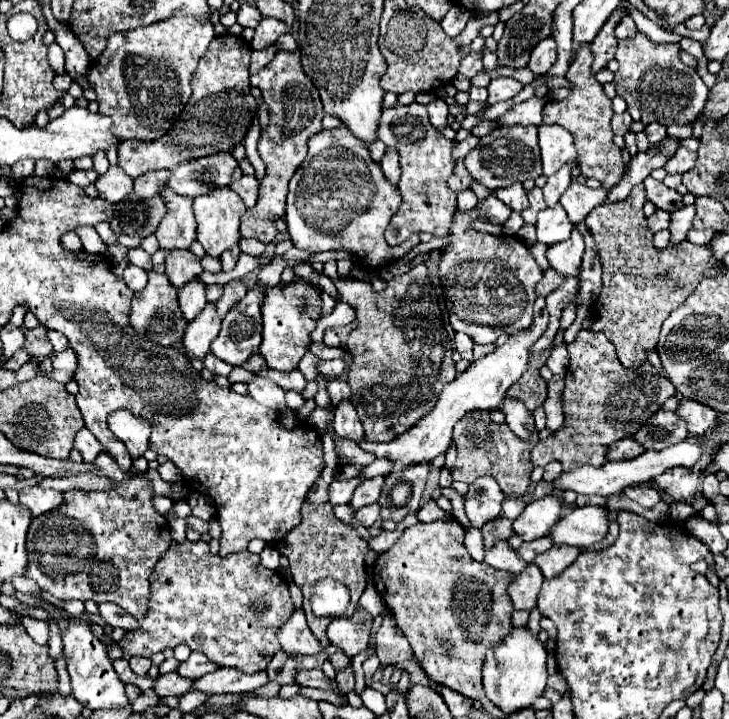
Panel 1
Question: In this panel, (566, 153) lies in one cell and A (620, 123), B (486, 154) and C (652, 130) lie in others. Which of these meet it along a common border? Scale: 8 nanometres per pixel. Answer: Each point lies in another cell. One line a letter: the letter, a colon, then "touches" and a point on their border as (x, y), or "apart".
A: apart
B: touches (539, 151)
C: apart

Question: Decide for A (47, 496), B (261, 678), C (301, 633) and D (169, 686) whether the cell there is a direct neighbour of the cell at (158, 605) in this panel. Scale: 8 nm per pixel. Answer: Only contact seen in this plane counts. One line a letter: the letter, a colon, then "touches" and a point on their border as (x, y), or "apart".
A: apart
B: touches (240, 670)
C: touches (281, 628)
D: apart

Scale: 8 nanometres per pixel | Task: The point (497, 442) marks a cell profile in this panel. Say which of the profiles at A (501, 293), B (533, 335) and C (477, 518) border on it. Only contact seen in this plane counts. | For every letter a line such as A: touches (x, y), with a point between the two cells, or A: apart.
A: apart
B: touches (463, 417)
C: touches (494, 479)

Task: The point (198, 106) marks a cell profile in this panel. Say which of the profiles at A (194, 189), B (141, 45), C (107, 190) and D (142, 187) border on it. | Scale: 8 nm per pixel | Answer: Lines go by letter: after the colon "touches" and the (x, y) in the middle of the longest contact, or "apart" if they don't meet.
A: touches (201, 157)
B: touches (184, 106)
C: touches (125, 172)
D: touches (151, 171)

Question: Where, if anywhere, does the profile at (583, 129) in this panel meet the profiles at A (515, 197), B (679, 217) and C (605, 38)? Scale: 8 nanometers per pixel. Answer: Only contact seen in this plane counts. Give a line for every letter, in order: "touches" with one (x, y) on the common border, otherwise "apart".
A: apart
B: apart
C: touches (592, 60)

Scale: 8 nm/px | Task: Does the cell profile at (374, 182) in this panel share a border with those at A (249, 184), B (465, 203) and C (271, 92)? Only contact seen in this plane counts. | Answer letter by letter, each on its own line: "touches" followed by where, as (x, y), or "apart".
A: apart
B: apart
C: touches (296, 170)

